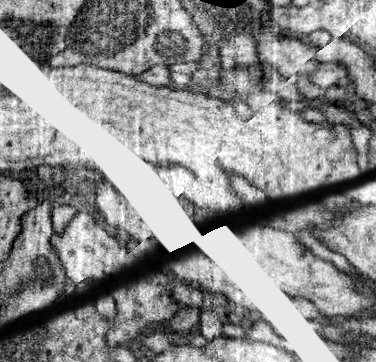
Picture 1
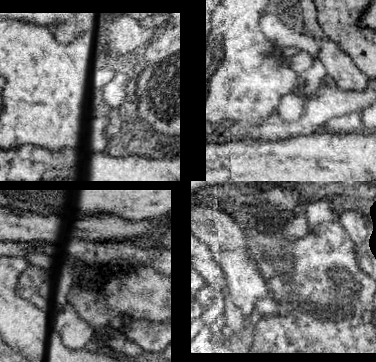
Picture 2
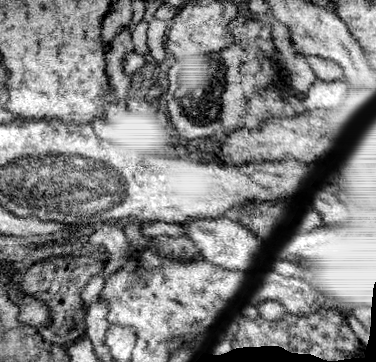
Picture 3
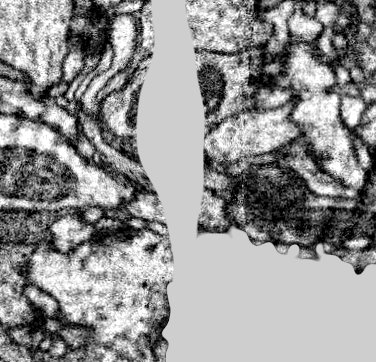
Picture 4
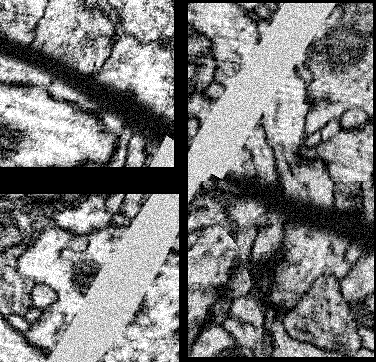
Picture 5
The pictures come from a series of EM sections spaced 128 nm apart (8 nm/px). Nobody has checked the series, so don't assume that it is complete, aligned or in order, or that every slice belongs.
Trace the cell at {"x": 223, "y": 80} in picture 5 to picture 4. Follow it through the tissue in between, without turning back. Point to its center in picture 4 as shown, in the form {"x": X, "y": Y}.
{"x": 317, "y": 111}

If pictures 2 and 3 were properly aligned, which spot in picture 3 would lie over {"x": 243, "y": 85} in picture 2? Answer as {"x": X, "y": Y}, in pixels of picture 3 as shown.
{"x": 259, "y": 97}

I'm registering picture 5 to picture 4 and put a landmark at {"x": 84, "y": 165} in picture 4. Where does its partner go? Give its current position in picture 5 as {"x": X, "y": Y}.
{"x": 107, "y": 122}

